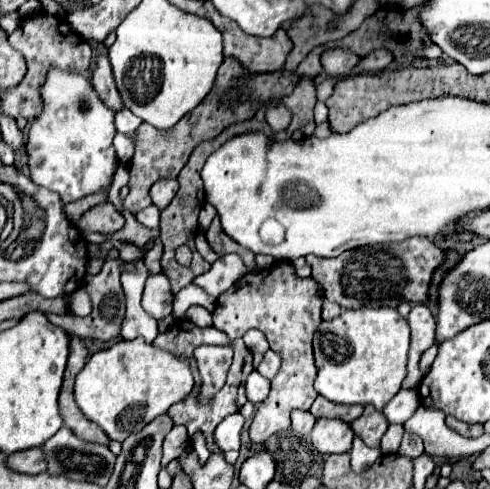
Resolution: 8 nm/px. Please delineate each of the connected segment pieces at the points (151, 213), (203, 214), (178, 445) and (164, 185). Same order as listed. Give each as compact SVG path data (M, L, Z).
M145 207L139 213L135 213L135 219L143 227L149 227L149 229L159 227L159 209L157 207Z
M205 203L205 205L201 207L201 211L199 211L199 231L205 231L215 215L217 215L217 213L213 211L213 205Z
M177 425L173 427L167 435L165 435L165 441L163 441L163 467L167 467L169 461L173 459L179 459L181 453L187 449L189 445L189 437L187 437L187 431L183 425Z
M159 179L159 181L153 183L153 187L151 187L153 205L157 205L159 209L165 209L165 205L169 205L171 199L175 197L177 189L179 189L177 179Z

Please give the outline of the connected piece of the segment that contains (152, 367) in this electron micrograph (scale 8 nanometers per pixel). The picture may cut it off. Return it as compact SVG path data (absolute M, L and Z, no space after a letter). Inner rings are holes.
M139 337L133 341L119 341L119 343L111 345L109 349L95 353L85 363L85 367L81 369L81 373L75 379L75 401L77 401L79 409L85 413L85 417L89 421L97 423L109 439L123 443L129 437L129 433L141 431L155 417L167 413L171 405L183 401L193 391L193 385L195 385L195 379L193 379L187 357L177 357L169 351L157 349L157 347L141 341L141 337Z

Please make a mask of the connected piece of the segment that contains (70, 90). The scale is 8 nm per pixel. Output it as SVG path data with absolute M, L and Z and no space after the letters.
M51 67L39 87L43 111L27 129L25 149L33 183L57 191L63 203L107 191L117 171L113 137L115 111L109 109L91 85L89 75Z

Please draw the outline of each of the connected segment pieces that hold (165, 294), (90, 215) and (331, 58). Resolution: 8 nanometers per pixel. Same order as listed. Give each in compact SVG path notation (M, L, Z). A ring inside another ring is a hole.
M165 273L147 277L143 291L143 309L155 319L163 319L173 313L173 293Z
M107 201L107 203L101 203L93 209L89 209L77 223L77 229L83 233L83 235L89 235L89 233L103 233L103 235L111 235L119 229L123 229L125 225L125 219L123 215L119 215L115 211L115 207Z
M339 47L327 49L321 53L323 71L329 77L345 77L357 63L359 63L359 55L345 51L345 49L339 49Z

